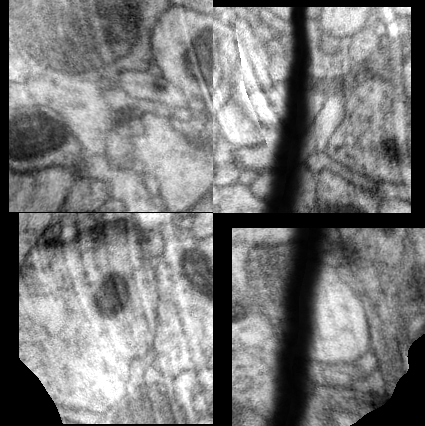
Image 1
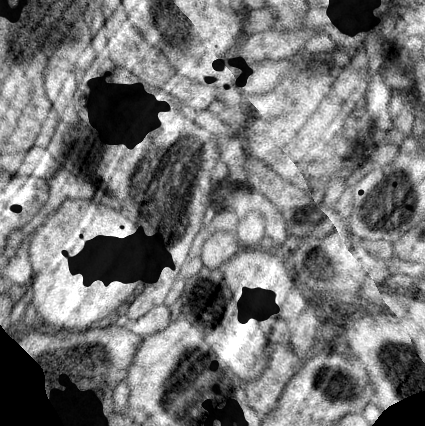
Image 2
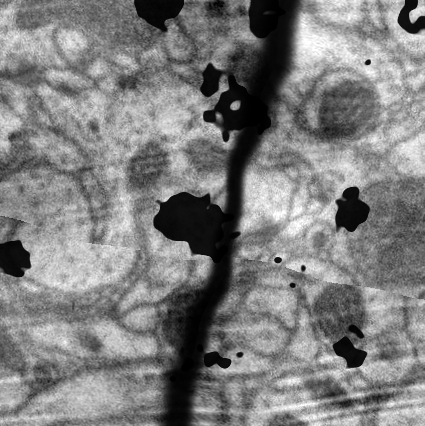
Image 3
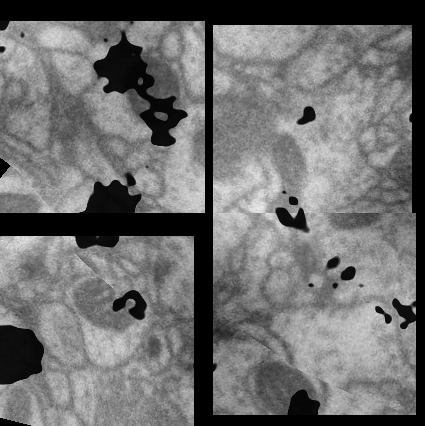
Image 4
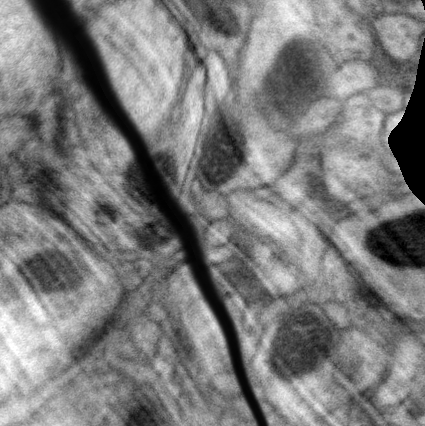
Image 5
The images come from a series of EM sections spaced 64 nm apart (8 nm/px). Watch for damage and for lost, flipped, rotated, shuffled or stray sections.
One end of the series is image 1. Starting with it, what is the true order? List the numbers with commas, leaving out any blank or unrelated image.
1, 4, 3, 5, 2

